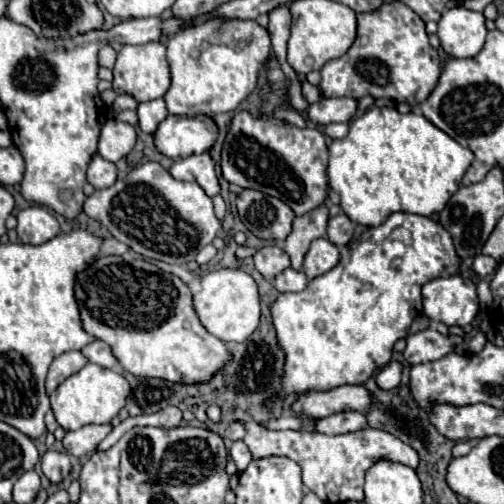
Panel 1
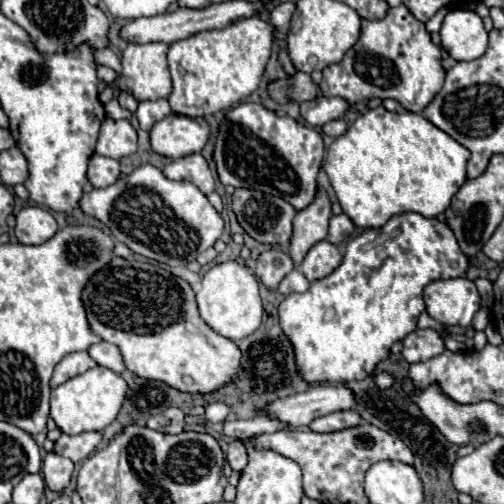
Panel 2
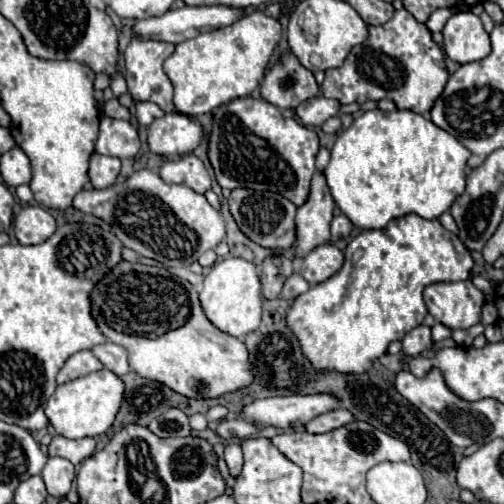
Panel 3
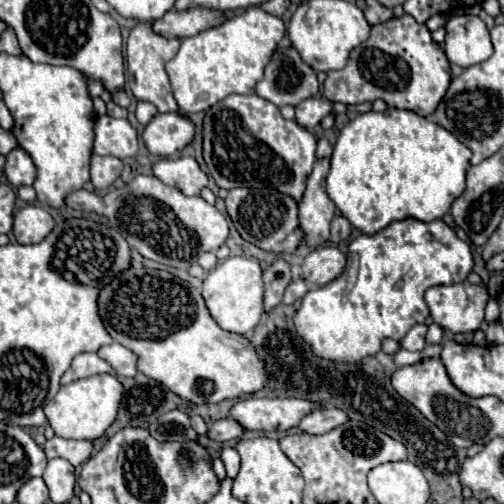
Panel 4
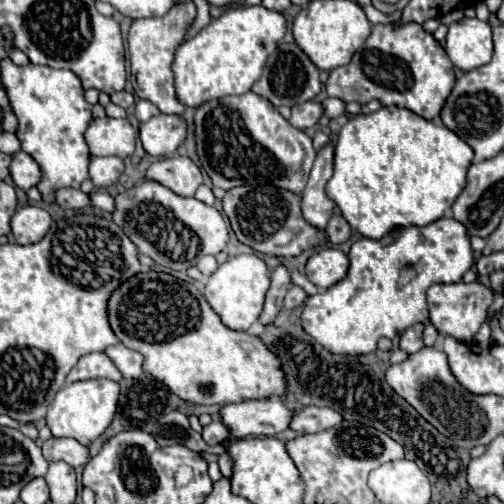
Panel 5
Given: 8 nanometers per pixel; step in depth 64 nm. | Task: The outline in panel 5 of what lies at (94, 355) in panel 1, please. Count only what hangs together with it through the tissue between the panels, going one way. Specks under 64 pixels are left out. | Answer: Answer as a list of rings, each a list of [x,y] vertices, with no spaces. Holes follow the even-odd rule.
[[[114,344],[106,348],[104,354],[114,362],[114,366],[122,372],[124,378],[138,378],[142,374],[144,356],[140,356],[140,352],[134,352],[124,344]]]

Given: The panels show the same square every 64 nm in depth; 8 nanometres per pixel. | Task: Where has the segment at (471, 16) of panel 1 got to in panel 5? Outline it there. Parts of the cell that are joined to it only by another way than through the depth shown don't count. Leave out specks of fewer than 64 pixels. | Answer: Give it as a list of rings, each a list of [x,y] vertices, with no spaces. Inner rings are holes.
[[[462,18],[448,26],[446,54],[464,72],[488,64],[492,58],[492,28],[478,18]]]

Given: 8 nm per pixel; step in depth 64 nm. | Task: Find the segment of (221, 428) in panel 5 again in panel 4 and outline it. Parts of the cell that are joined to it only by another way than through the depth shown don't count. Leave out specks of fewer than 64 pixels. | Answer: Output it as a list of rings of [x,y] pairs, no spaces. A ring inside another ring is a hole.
[[[216,420],[210,424],[208,428],[208,436],[212,440],[218,440],[218,442],[228,442],[228,440],[236,440],[240,436],[246,434],[246,428],[242,424],[238,424],[236,420]]]

